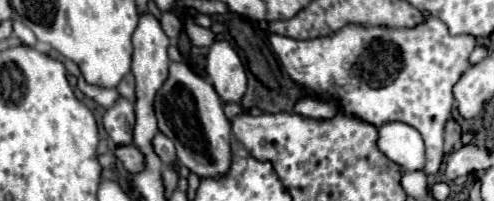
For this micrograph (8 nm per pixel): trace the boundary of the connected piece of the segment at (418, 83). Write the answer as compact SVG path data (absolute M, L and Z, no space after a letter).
M427 16L427 20L415 28L385 28L385 26L345 26L333 36L315 40L293 40L287 36L271 34L269 42L285 66L287 74L299 86L311 90L323 100L337 100L345 114L353 114L373 126L387 122L403 122L419 130L425 142L425 174L437 174L443 162L443 128L453 110L453 84L471 66L469 56L477 44L475 36L461 34L451 36L447 24L439 18Z

